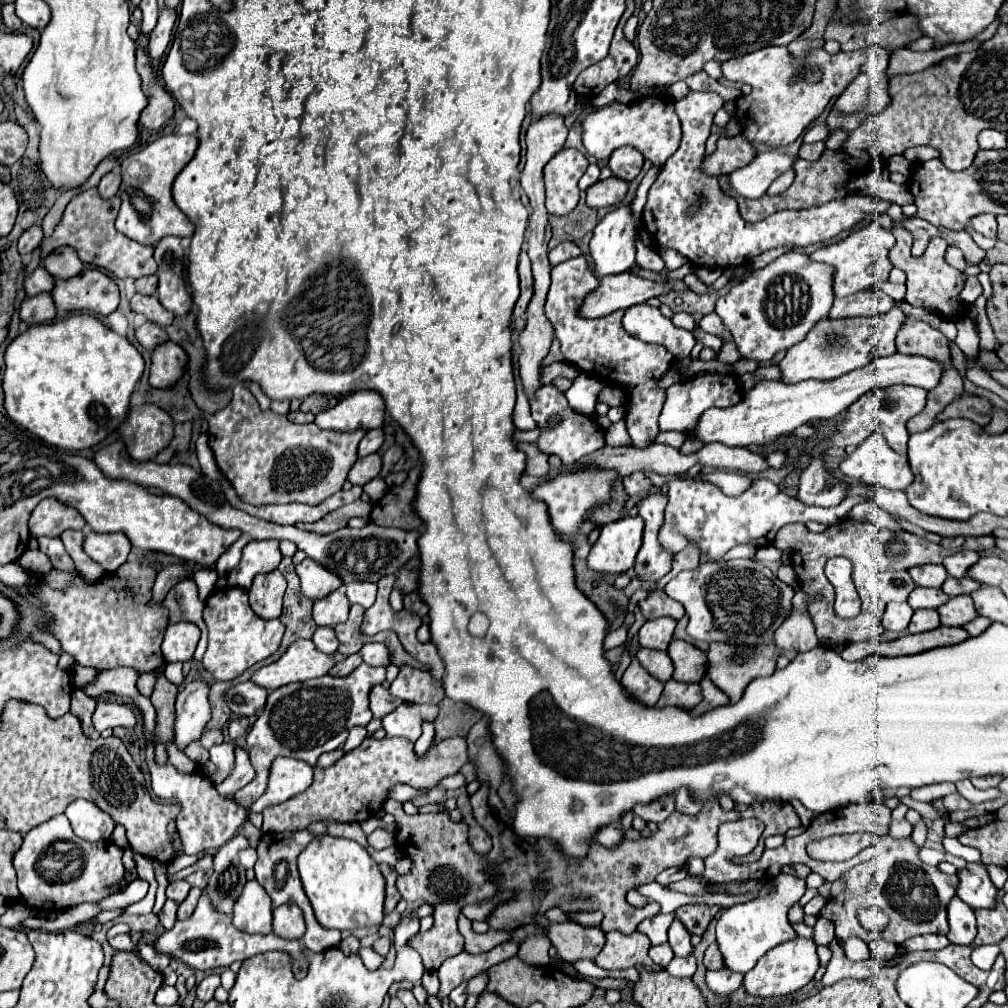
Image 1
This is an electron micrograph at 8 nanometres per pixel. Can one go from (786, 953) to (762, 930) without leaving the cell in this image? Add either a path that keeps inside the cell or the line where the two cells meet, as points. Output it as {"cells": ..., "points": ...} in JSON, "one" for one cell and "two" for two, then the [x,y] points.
{"cells":"two","points":[[744,975],[769,950],[797,936]]}

